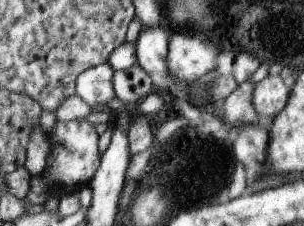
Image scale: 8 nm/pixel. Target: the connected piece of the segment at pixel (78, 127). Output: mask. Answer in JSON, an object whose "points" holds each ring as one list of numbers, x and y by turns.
{"points":[[86,119,59,121,52,127,46,139,50,143,45,170,39,174,42,182,51,192,71,195,82,187,89,186,100,166,101,154,98,150,98,133]]}

